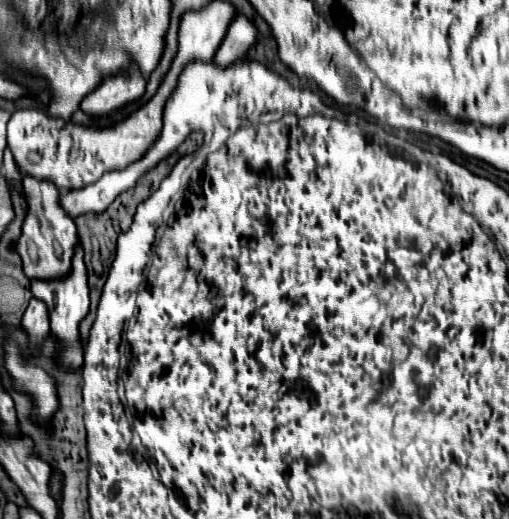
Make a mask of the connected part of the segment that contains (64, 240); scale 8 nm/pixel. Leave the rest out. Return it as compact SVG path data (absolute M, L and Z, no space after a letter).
M24 176L24 194L28 202L28 216L24 220L22 236L16 248L22 256L26 276L30 280L58 280L68 276L78 246L78 234L74 220L68 218L68 214L58 204L58 188L52 182Z

